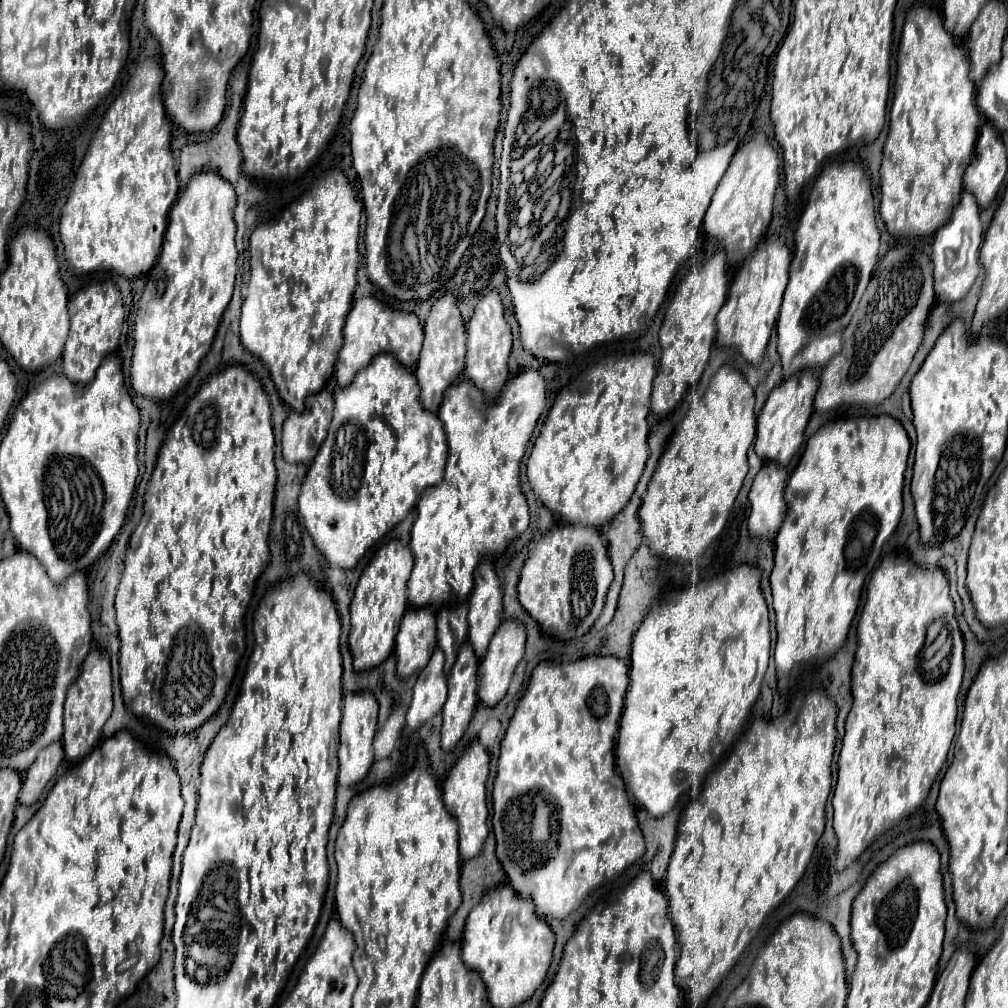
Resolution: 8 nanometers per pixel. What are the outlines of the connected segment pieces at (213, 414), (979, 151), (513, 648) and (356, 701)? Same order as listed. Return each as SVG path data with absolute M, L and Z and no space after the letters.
M229 366L225 372L217 372L209 376L199 392L193 396L193 400L187 404L183 416L173 424L173 428L167 432L165 442L161 446L161 452L157 456L157 464L153 470L153 476L147 484L145 492L145 508L141 522L137 524L135 532L131 534L127 556L125 556L125 570L117 588L115 596L115 610L117 610L117 626L119 626L119 640L121 640L121 654L119 654L119 666L121 666L121 690L123 690L123 702L125 706L137 714L145 716L149 722L153 722L157 728L167 730L171 734L189 734L195 732L207 718L211 718L219 706L223 704L227 696L227 686L231 684L237 660L241 652L245 650L245 628L243 618L249 608L249 602L253 598L253 588L267 566L271 562L271 552L267 546L269 530L271 530L271 518L273 518L273 498L275 498L275 434L271 424L271 408L269 398L263 390L263 384L247 372L243 366Z
M985 122L975 144L975 156L965 170L963 186L965 190L971 190L975 194L977 204L981 208L987 208L995 200L1005 174L1007 174L1005 146L1001 142L999 132L989 122Z
M507 620L505 624L499 626L499 630L495 632L495 636L489 644L489 650L487 650L485 658L479 662L479 688L477 688L477 694L479 694L479 704L481 706L491 708L507 694L509 682L513 678L513 672L515 672L519 660L523 658L523 652L525 652L525 628L517 620Z
M371 692L347 694L343 698L343 716L341 716L341 746L339 746L339 784L353 786L361 782L375 758L373 758L373 736L377 728L377 700Z

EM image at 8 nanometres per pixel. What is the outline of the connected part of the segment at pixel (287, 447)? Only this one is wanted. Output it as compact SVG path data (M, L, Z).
M325 388L319 394L313 394L305 402L305 412L291 412L283 426L283 458L287 462L295 464L311 464L315 460L315 454L319 452L319 446L327 438L327 428L333 418L333 394Z

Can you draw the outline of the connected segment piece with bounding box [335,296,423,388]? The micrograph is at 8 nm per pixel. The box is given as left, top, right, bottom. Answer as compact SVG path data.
M365 296L361 300L357 300L351 308L351 312L347 314L347 322L345 322L345 342L343 348L339 352L337 364L335 364L335 378L337 384L349 386L355 378L355 374L367 366L371 362L373 356L381 354L381 352L389 352L393 354L401 366L407 368L415 368L417 360L419 360L419 352L423 346L423 326L419 324L415 314L405 314L405 312L397 312L387 308L385 304Z

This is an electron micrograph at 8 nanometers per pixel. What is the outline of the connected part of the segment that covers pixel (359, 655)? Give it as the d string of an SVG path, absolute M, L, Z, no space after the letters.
M391 540L377 552L377 556L369 562L365 572L361 574L351 602L351 634L349 634L349 648L357 672L377 668L391 656L399 622L409 606L407 580L411 576L411 570L413 556L409 546L403 544L401 540Z

